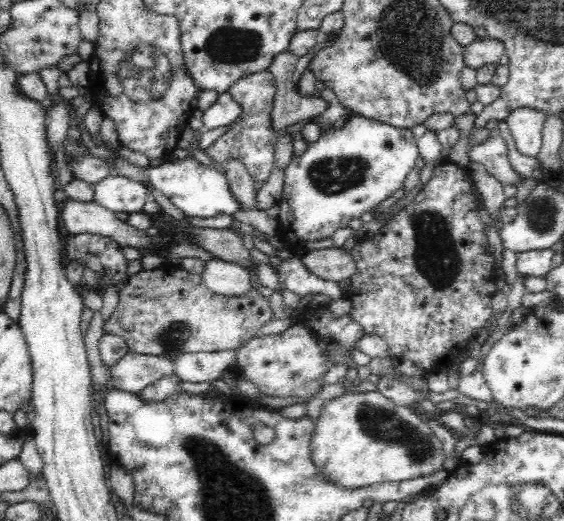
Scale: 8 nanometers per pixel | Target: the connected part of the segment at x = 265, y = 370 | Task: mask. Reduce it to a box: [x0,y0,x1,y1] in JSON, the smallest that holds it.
[230,325,331,400]

